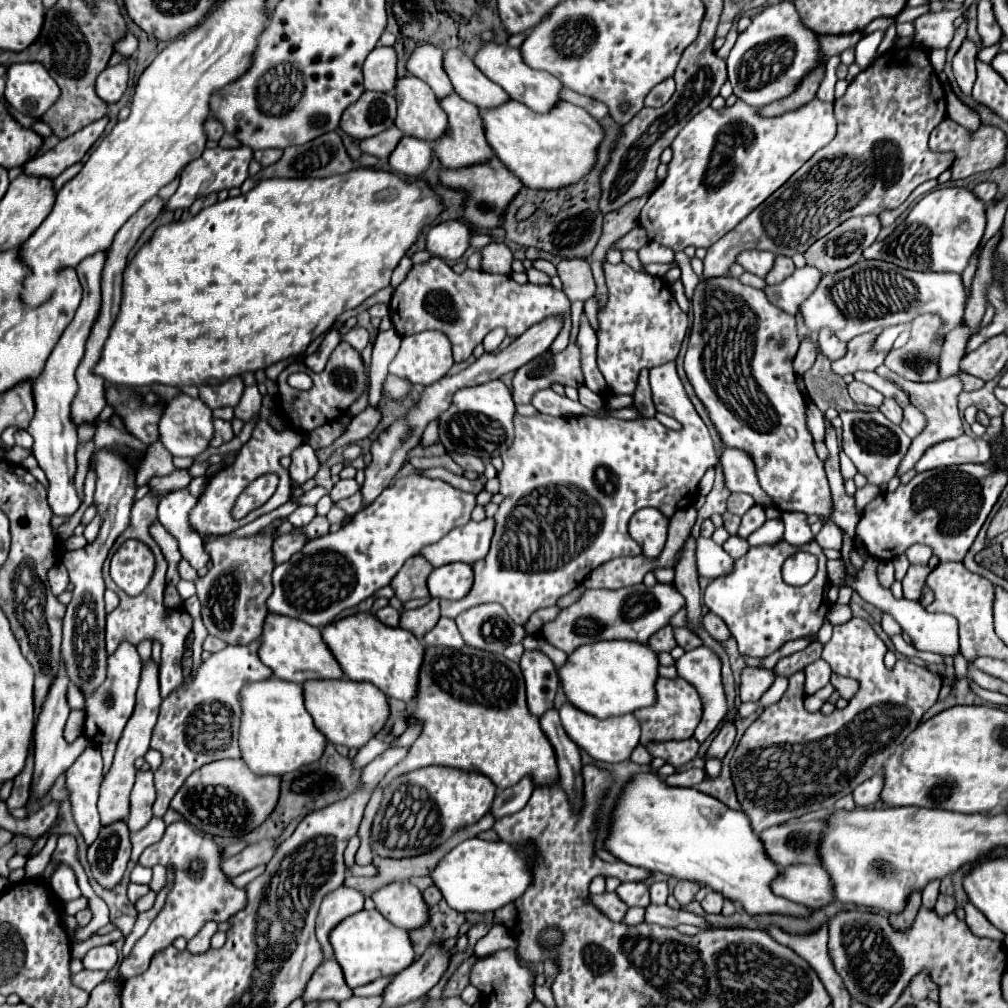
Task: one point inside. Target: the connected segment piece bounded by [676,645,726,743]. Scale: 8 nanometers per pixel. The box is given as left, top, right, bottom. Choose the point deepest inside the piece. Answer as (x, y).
(700, 667)

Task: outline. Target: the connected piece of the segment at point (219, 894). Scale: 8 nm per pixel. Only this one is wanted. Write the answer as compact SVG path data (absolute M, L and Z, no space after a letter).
M182 821L168 825L164 837L158 843L146 847L142 851L138 863L144 867L152 867L156 863L174 865L176 879L174 879L174 887L168 893L168 899L166 899L162 911L156 915L156 919L148 927L146 935L140 937L134 945L132 953L122 959L122 963L118 967L118 977L122 983L126 983L130 977L144 973L150 965L152 955L158 949L172 945L172 941L176 937L192 939L202 929L202 925L206 921L210 921L210 919L216 923L228 921L228 917L232 917L234 913L238 913L246 905L246 891L230 885L226 875L222 875L218 871L220 847L214 843L214 839L210 835L194 831L192 827L188 827Z

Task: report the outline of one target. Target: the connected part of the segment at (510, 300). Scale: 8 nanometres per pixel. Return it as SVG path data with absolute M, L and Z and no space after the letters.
M440 257L414 265L406 279L396 287L390 301L390 317L400 335L412 335L426 329L440 331L450 339L456 363L466 361L472 355L472 349L482 343L484 335L492 329L504 327L508 337L520 337L530 325L552 315L562 315L564 325L549 352L563 351L569 344L572 328L570 309L571 302L566 299L564 291L554 289L552 285L520 285L510 279L510 275L492 275L474 269L466 269L462 275L456 275Z

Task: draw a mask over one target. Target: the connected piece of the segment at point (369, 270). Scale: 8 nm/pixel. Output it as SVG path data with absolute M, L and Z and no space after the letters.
M358 167L352 169L346 175L334 175L334 177L312 178L271 178L260 181L252 191L238 197L228 197L224 201L218 201L206 209L202 209L198 215L190 215L184 221L174 221L158 227L152 237L140 247L140 251L132 257L132 261L124 269L124 281L122 281L122 303L120 313L110 329L110 335L102 347L100 361L94 365L94 375L102 377L104 381L118 385L118 387L130 387L130 389L142 389L150 387L154 383L162 385L218 385L228 381L234 375L242 375L248 371L266 369L276 361L282 361L290 355L298 355L306 351L306 347L320 337L324 331L328 331L334 323L334 319L350 309L356 309L362 305L368 297L372 297L376 291L390 285L390 275L398 261L404 257L408 247L416 241L418 233L434 221L434 217L442 211L440 199L434 195L434 191L424 183L422 179L406 181L398 177L396 173L372 169L372 167Z

